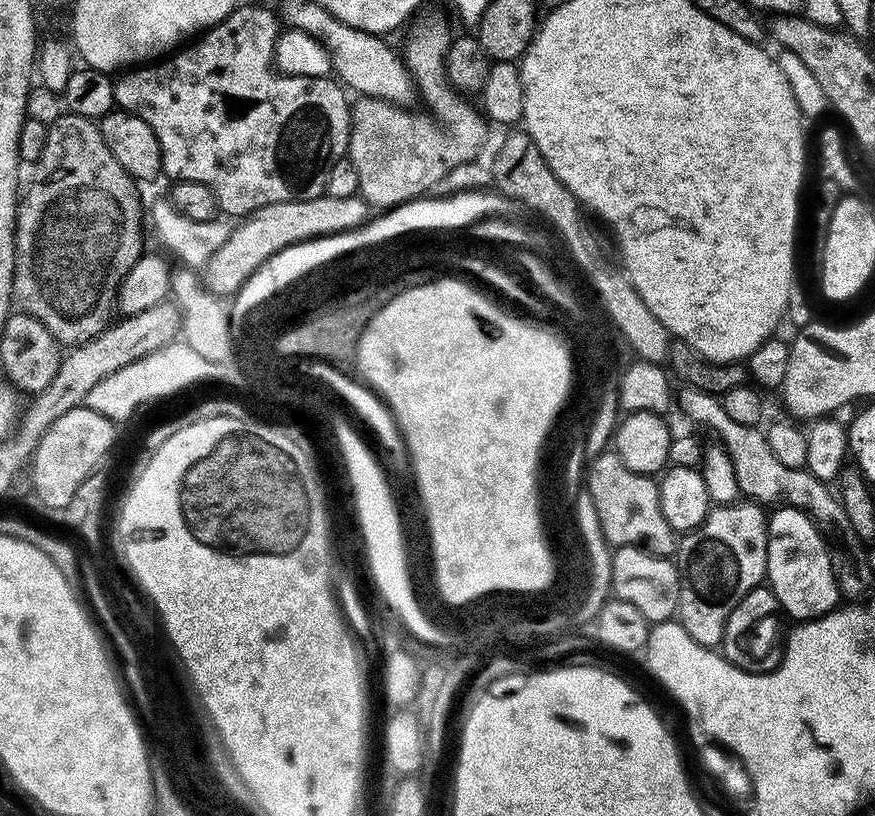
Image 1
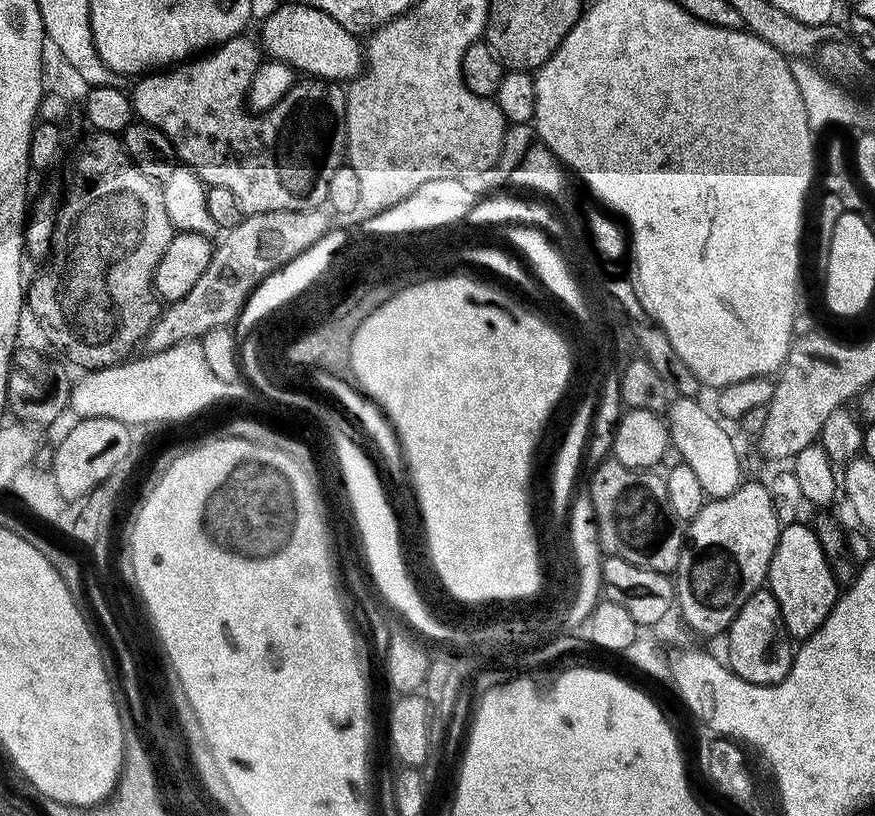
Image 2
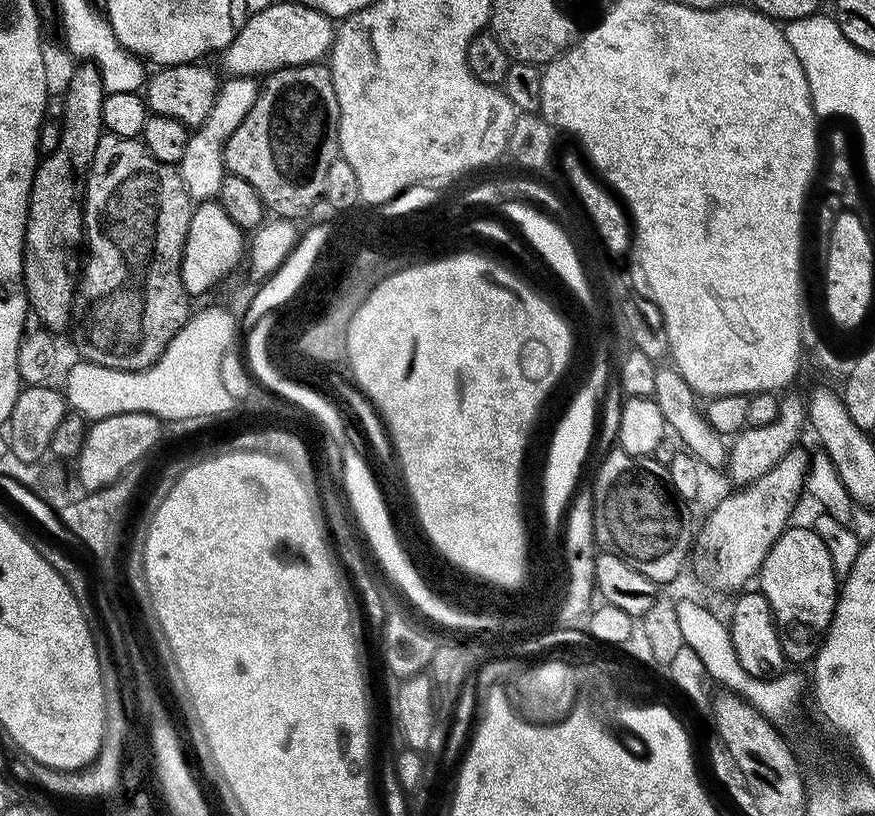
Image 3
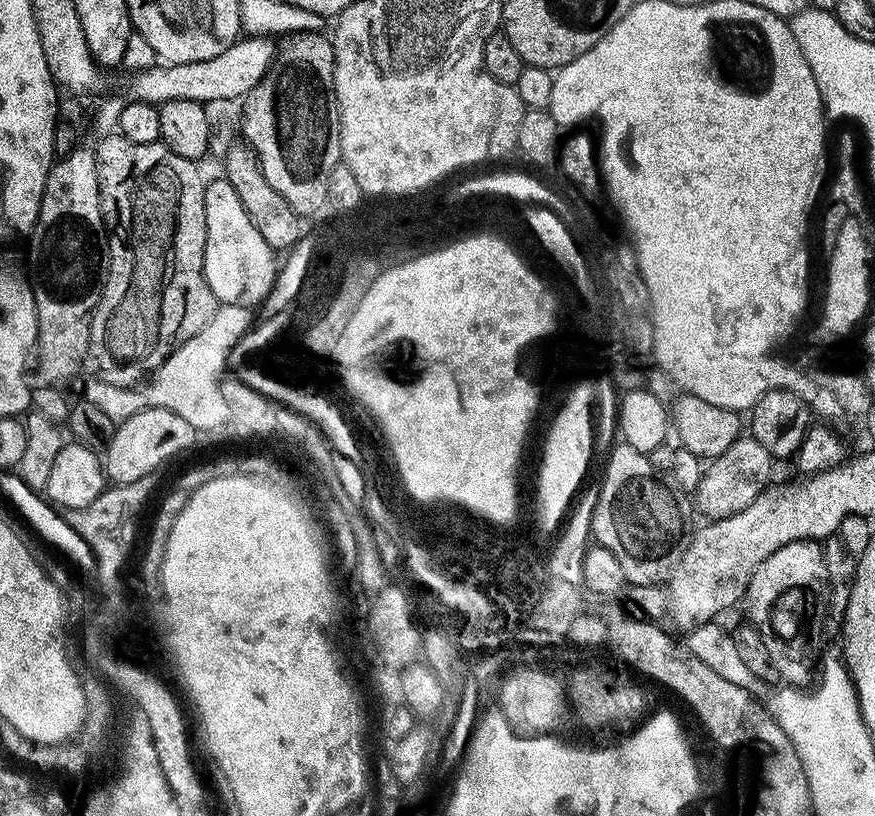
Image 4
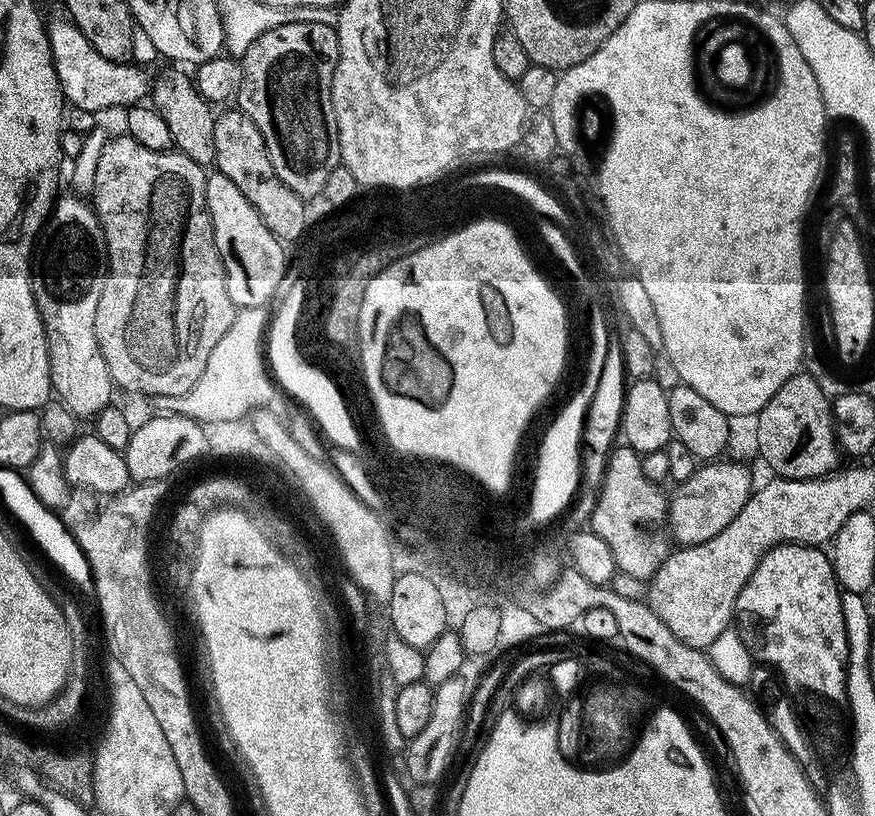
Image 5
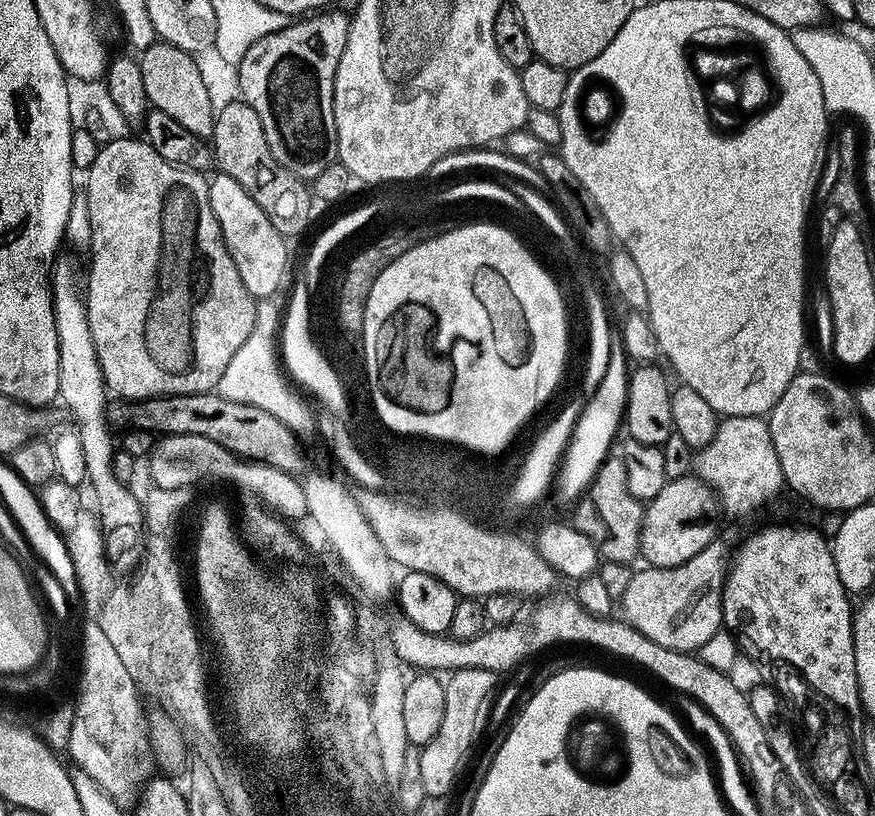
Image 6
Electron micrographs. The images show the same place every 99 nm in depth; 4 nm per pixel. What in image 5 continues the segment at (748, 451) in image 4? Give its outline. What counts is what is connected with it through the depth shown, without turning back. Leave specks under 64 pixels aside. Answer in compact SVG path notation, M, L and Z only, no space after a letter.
M724 458L719 462L701 463L696 473L677 488L680 489L671 493L668 501L668 530L677 545L687 546L706 542L714 538L714 534L726 530L726 526L734 522L734 514L746 506L754 491L754 483L742 465L731 464Z

